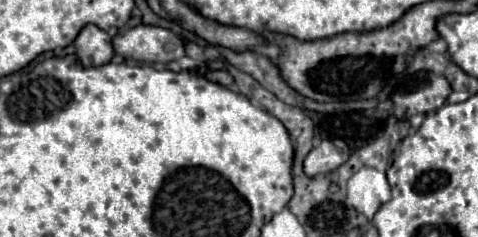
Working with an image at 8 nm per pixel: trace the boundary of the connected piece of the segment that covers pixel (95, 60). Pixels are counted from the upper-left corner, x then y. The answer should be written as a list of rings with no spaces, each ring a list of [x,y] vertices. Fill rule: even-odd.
[[[93,24],[81,30],[77,40],[73,42],[73,48],[85,66],[101,66],[111,62],[113,58],[111,36]]]

